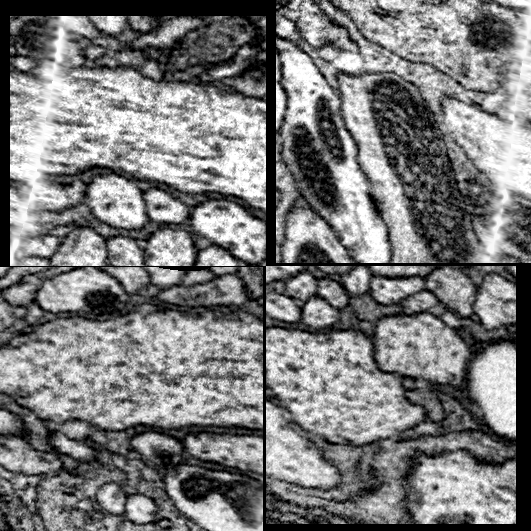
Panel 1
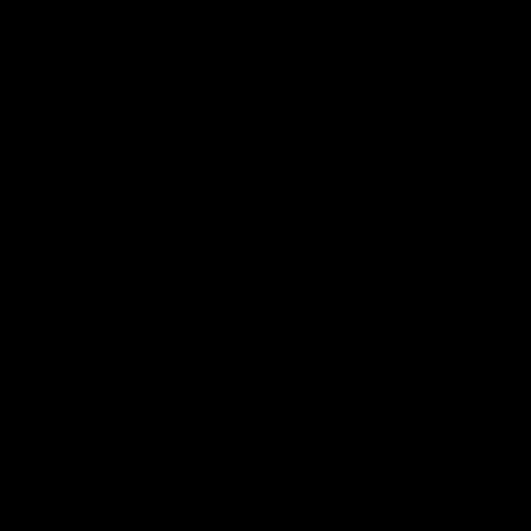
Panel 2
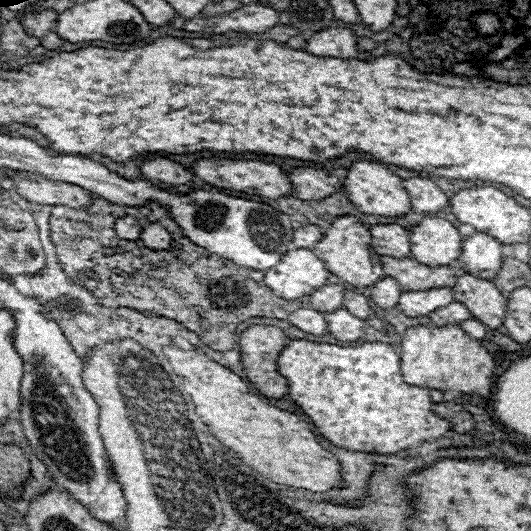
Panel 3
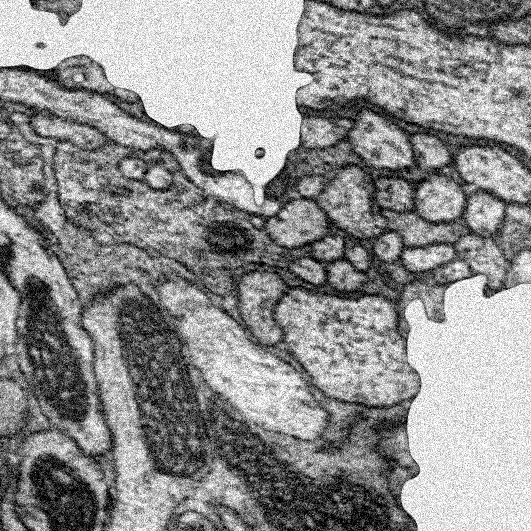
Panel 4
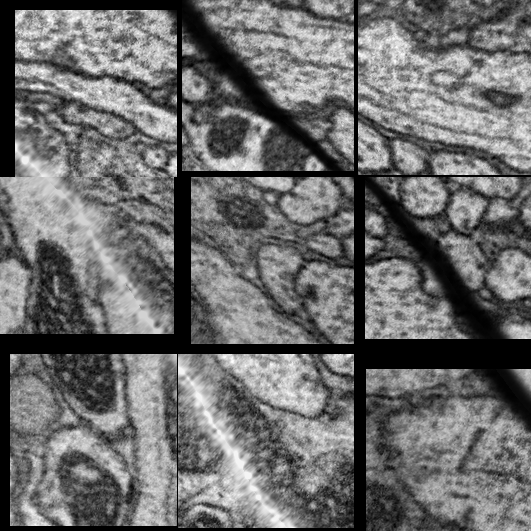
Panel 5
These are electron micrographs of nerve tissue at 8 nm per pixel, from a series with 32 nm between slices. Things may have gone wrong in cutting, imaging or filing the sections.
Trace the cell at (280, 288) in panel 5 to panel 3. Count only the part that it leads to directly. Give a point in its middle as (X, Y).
(262, 345)

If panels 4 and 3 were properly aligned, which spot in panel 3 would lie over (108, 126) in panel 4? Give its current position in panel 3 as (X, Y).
(98, 188)

